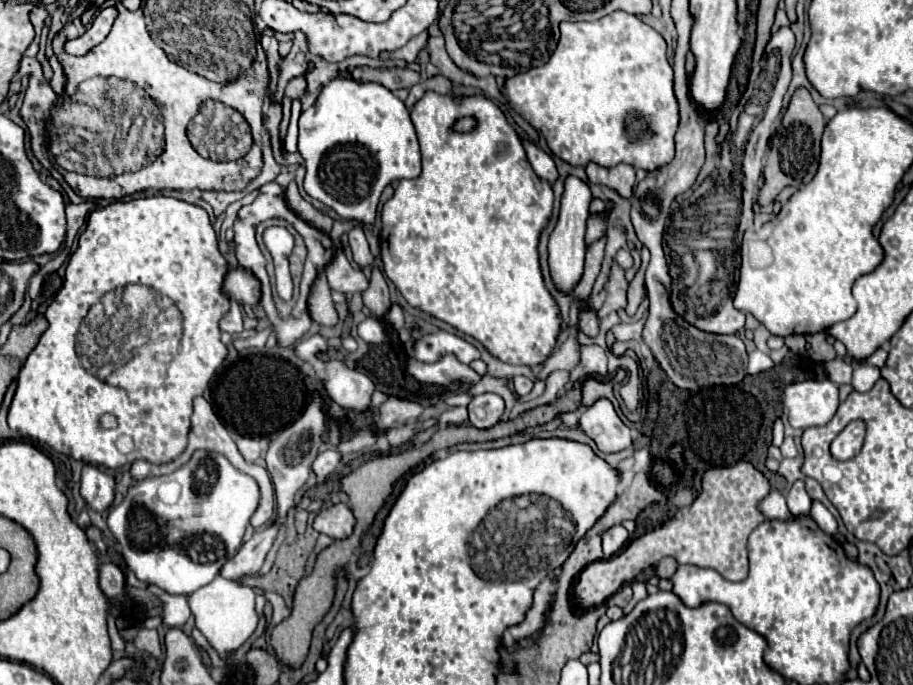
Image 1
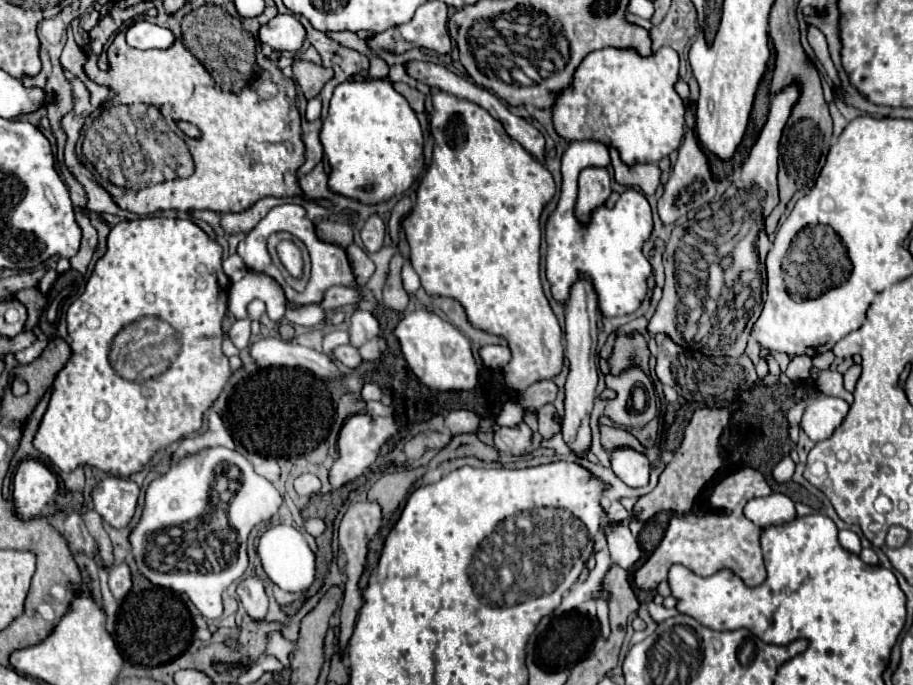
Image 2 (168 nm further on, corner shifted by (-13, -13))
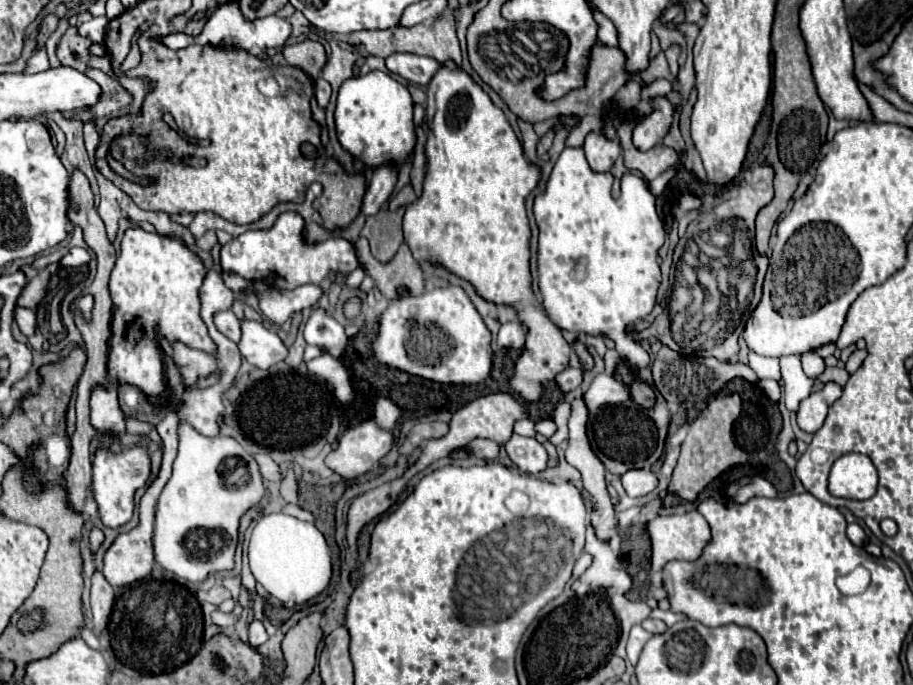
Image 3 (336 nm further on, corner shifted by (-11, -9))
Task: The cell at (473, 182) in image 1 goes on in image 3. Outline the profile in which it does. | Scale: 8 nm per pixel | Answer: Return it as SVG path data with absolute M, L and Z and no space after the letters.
M451 61L431 79L427 87L427 173L423 181L423 195L411 203L403 217L403 237L417 263L429 261L433 267L445 267L449 273L473 285L479 297L495 305L507 305L517 311L517 319L527 327L525 351L515 363L515 377L511 387L525 399L541 397L541 385L553 381L569 363L571 345L563 339L559 327L535 305L531 287L531 227L527 219L525 201L541 179L541 169L527 161L521 141L505 119L503 111L495 107L489 95L473 83L473 79Z

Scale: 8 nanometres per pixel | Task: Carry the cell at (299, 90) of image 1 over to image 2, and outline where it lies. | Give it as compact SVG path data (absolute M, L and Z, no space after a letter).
M295 61L293 63L293 79L301 85L303 95L313 99L319 95L321 87L333 77L333 71L323 65L315 65L311 61Z

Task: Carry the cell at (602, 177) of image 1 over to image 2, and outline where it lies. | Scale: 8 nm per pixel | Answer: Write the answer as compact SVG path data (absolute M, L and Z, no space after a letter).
M611 147L611 163L615 167L615 179L625 187L637 187L645 195L653 195L657 185L661 183L661 169L653 163L637 163L627 167L619 159L619 151Z

